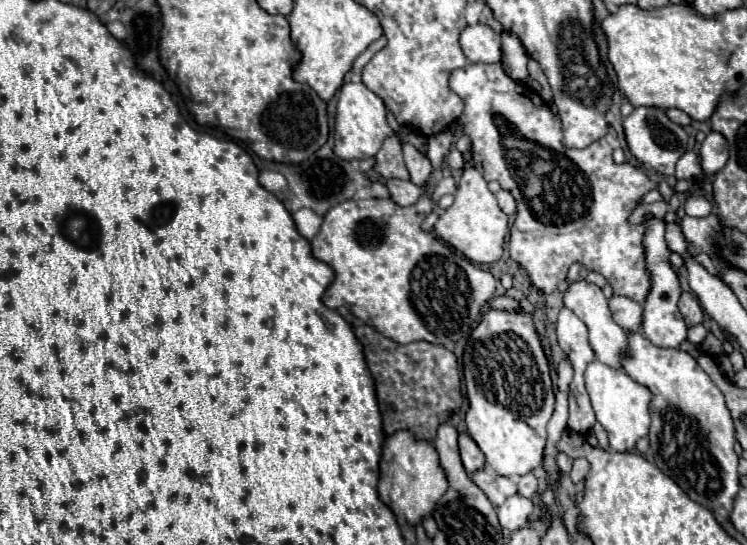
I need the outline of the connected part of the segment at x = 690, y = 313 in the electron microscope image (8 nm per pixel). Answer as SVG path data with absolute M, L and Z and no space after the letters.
M683 292L681 294L681 300L679 300L679 310L687 322L687 326L695 326L695 324L701 324L703 320L703 308L699 306L697 298L689 292Z

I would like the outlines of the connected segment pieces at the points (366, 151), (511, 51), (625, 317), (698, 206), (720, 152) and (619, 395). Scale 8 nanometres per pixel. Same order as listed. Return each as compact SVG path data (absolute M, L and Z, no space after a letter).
M347 82L341 86L335 118L335 154L343 160L363 160L371 158L381 150L385 138L393 136L387 122L387 108L383 100L369 90L363 82Z
M503 32L501 34L503 40L503 70L509 74L509 78L513 78L515 82L529 82L529 70L527 70L527 62L529 56L521 44L521 40L511 34L511 32Z
M613 296L609 300L609 310L613 314L613 320L627 332L639 332L641 330L641 318L643 318L643 306L635 300L629 300L625 296Z
M689 196L685 202L685 212L695 218L705 218L713 212L713 206L703 196Z
M709 132L701 144L701 166L705 176L719 172L729 158L727 140L719 132Z
M591 362L585 372L585 384L587 392L597 416L597 422L607 430L609 434L609 446L615 452L629 452L635 448L639 438L645 438L649 434L649 404L653 400L653 394L645 390L645 386L637 384L625 370L613 370L607 364Z

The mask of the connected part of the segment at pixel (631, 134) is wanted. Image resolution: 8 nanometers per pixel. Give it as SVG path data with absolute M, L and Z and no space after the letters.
M635 108L631 116L623 118L623 128L625 128L625 138L629 144L631 154L641 162L651 166L655 172L663 176L673 176L675 174L675 164L681 158L681 154L687 152L687 134L685 130L671 122L665 116L663 108Z

